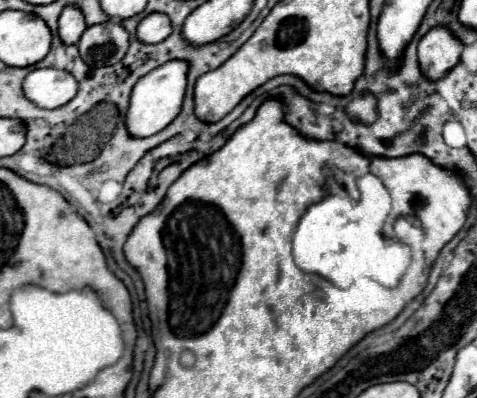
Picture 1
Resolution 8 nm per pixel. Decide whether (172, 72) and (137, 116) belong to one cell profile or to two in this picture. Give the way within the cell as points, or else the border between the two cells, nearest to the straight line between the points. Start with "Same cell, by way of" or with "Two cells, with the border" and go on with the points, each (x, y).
Same cell, by way of (167, 84)

